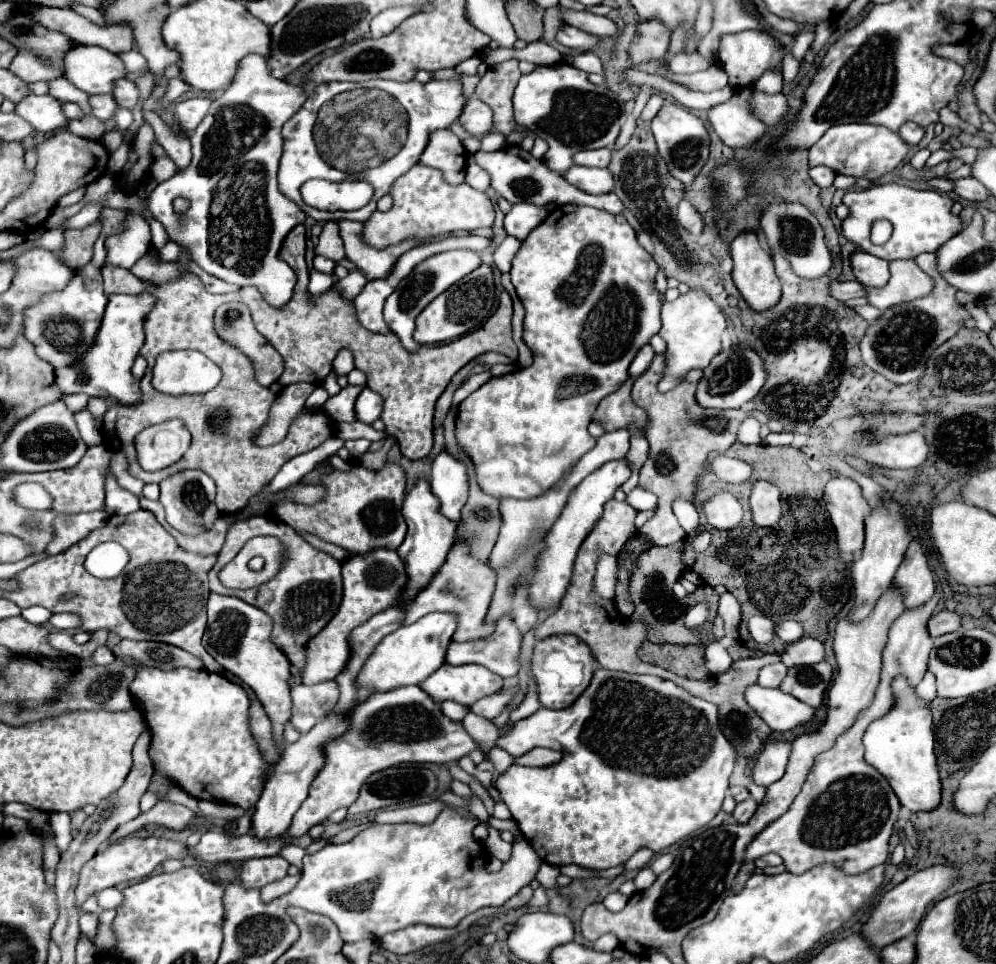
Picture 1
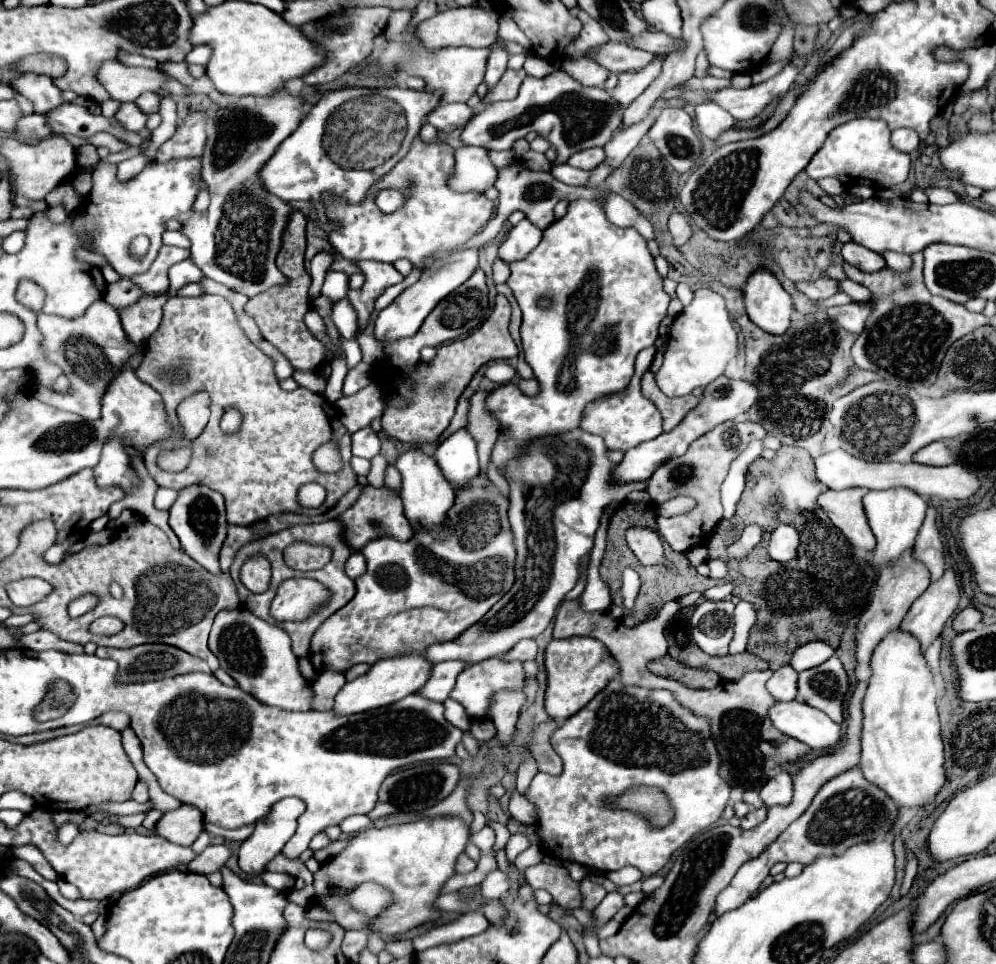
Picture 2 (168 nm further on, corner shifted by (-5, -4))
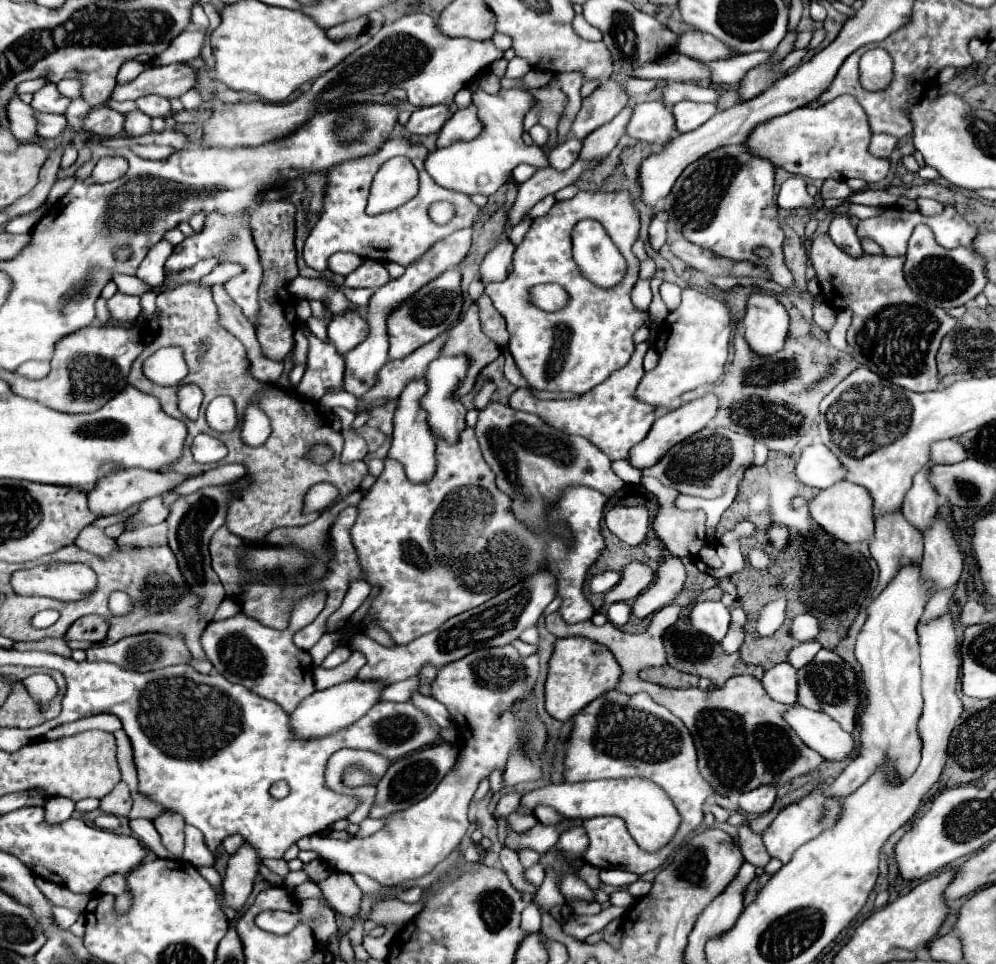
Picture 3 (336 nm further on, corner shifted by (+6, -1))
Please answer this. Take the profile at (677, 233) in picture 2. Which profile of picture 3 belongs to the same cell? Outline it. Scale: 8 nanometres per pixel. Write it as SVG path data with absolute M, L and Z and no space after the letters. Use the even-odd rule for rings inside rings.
M655 215L649 225L649 243L655 251L659 251L667 241L667 223L661 215Z

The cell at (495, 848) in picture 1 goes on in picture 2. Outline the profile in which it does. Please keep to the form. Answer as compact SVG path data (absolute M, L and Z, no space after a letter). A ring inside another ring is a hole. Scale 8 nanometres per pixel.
M540 862L536 866L530 866L524 872L528 884L532 888L544 888L552 894L552 900L562 908L580 908L580 890L578 882L574 882L568 876L568 870L562 864L546 864Z

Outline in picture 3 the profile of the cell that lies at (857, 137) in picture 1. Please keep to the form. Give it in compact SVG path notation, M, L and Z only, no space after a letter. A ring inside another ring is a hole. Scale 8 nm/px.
M841 95L823 107L801 107L757 125L743 145L753 157L767 159L773 165L807 179L843 181L859 177L867 183L875 183L887 175L889 161L877 159L867 151L869 139L871 133L865 111L853 95Z

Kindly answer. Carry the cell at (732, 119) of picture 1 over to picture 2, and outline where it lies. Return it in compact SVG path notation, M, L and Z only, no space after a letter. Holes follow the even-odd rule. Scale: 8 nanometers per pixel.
M714 102L708 104L700 104L696 106L696 114L698 114L698 130L700 134L708 136L708 138L720 138L720 134L724 134L726 130L736 126L736 120L732 118L732 114L724 108L720 108Z

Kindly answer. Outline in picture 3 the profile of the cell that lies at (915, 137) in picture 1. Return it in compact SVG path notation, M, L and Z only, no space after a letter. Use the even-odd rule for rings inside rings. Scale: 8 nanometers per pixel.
M879 133L879 135L873 135L871 137L869 153L875 155L875 157L881 157L881 159L889 159L889 155L895 149L895 145L897 145L897 139L895 137L887 137L887 135Z

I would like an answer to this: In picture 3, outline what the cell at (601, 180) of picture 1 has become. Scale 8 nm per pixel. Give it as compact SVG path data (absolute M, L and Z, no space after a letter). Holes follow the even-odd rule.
M531 69L521 81L523 87L501 89L495 95L489 95L479 89L475 83L471 87L473 91L473 103L477 107L477 117L483 125L483 131L477 139L467 143L455 143L445 149L435 149L429 153L425 161L425 171L433 177L433 181L445 189L461 191L467 195L481 193L491 195L501 185L505 185L513 173L513 169L521 163L529 163L535 167L547 167L547 155L541 151L541 147L527 147L523 143L523 117L525 113L535 105L535 97L531 89L543 87L551 83L551 73L545 73L541 69Z

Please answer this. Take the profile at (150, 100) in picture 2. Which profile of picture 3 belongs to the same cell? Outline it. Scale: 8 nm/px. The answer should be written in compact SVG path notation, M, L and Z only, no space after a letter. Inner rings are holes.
M157 95L137 99L137 107L143 113L147 113L149 117L167 117L167 115L171 115L171 103L163 97L157 97Z

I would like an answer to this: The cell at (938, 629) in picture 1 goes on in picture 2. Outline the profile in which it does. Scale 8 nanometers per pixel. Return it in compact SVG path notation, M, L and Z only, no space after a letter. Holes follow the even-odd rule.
M968 606L968 608L964 608L964 610L960 610L958 614L956 614L956 618L954 618L954 622L952 622L952 628L954 628L954 632L964 632L964 630L974 630L976 626L980 626L980 612L976 610L976 608L972 608L972 606Z

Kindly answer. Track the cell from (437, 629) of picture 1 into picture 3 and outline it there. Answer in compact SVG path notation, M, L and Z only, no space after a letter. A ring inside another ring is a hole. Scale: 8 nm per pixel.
M357 679L333 685L323 691L315 691L311 697L301 701L299 707L289 715L289 727L297 739L305 739L305 741L333 735L349 727L353 721L361 719L379 701L381 691L383 685L377 685L373 681L357 681Z

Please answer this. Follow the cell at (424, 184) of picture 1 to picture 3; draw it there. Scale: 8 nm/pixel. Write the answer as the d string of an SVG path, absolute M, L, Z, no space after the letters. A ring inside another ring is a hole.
M389 139L389 141L385 141L385 145L381 145L379 151L337 165L327 177L329 183L327 183L327 191L325 191L325 199L323 199L323 213L305 241L305 249L303 249L305 263L311 265L315 271L327 271L327 259L337 251L347 251L347 253L357 253L363 259L375 259L381 263L395 261L395 263L407 267L411 261L421 257L421 253L425 253L425 249L429 249L431 245L441 241L441 237L447 237L449 233L453 233L457 229L473 227L479 207L475 203L471 203L471 199L467 195L439 187L425 173L425 167L423 167L425 157L427 157L425 147L409 145L405 139ZM395 155L405 155L407 159L411 159L415 169L419 171L419 193L405 205L371 217L365 213L371 181L373 181L375 173L379 171L379 167ZM443 199L451 201L457 207L457 213L447 225L437 225L429 219L427 207L433 201L443 201Z

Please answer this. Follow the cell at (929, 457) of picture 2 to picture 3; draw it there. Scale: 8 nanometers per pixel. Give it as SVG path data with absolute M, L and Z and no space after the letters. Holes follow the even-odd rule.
M945 439L937 441L931 447L931 461L933 463L943 463L943 465L953 465L959 461L965 461L969 457L967 449L957 441L957 439Z

